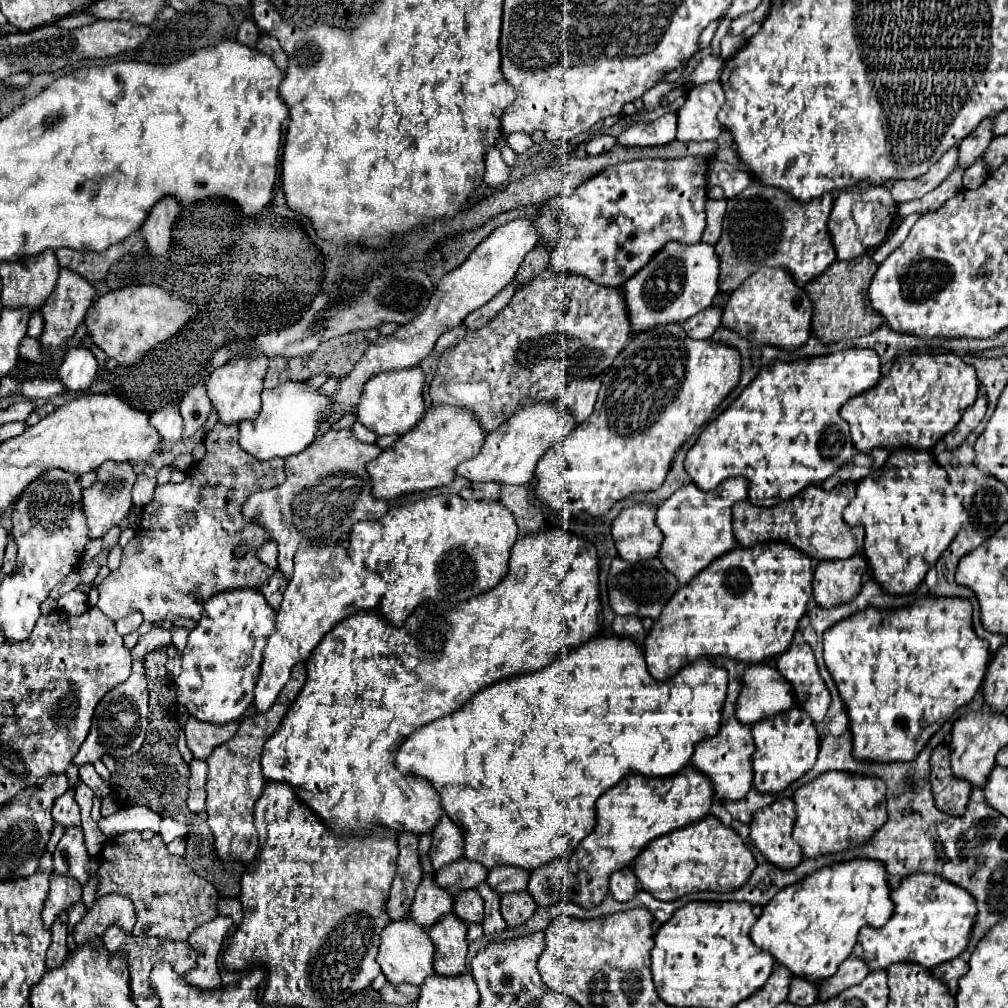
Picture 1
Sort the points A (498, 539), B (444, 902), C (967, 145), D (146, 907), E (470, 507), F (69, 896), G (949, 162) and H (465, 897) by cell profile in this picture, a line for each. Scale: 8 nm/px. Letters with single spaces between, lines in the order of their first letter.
A E
B
C
D
F
G
H

